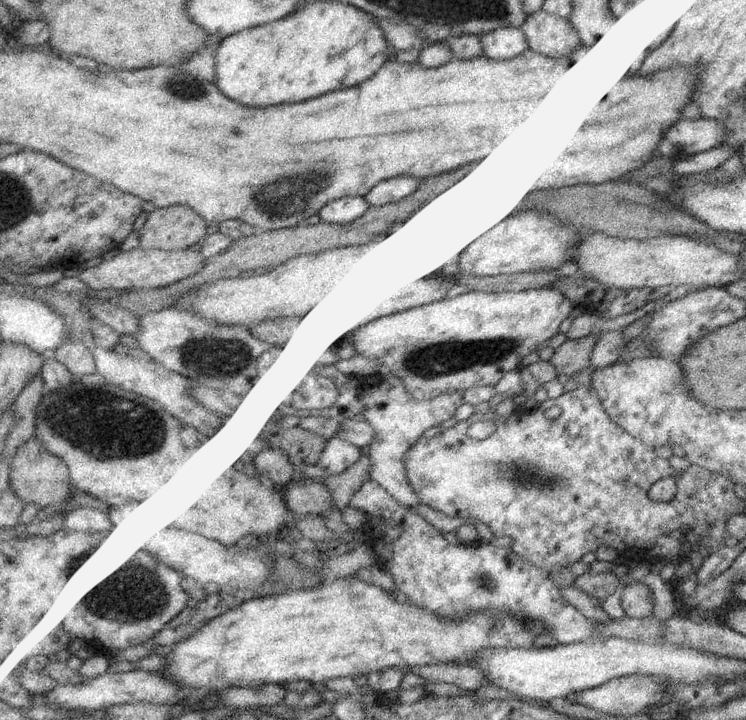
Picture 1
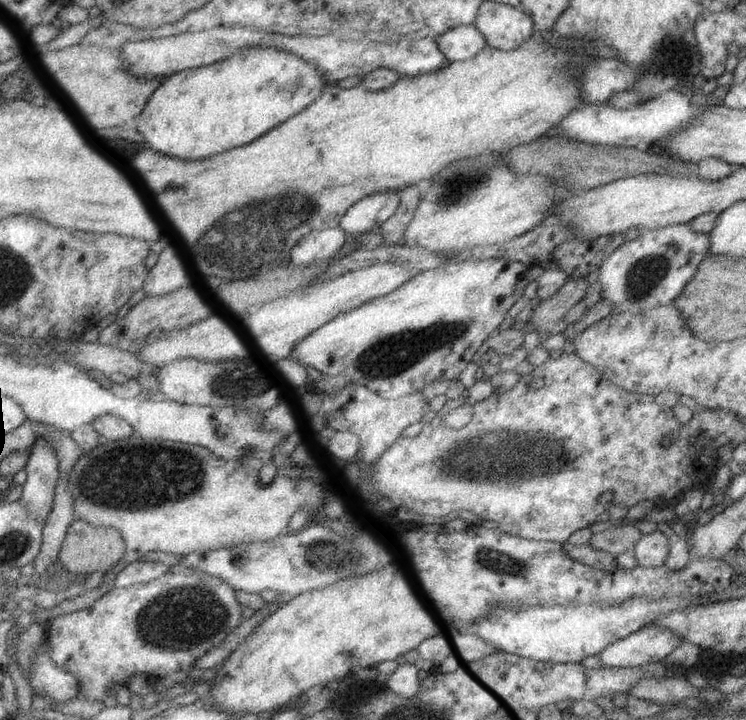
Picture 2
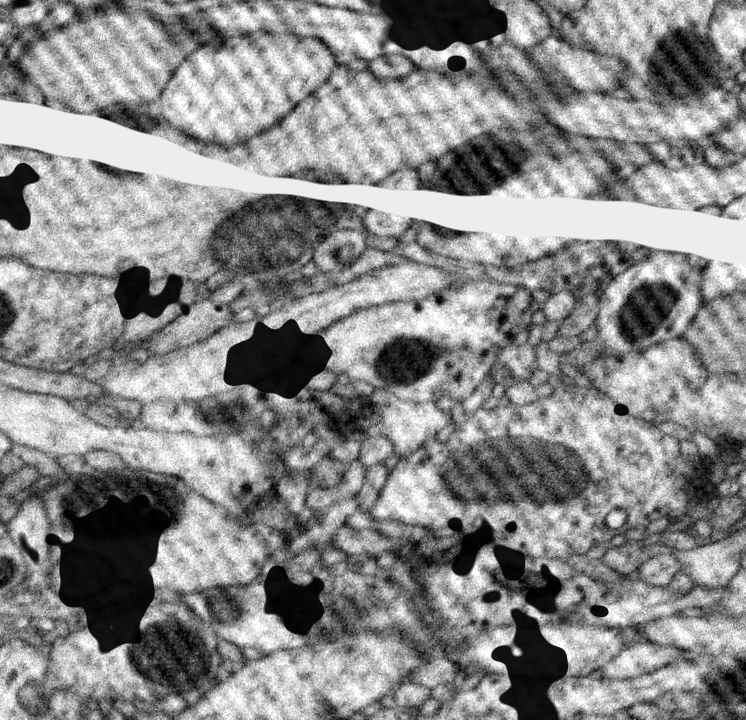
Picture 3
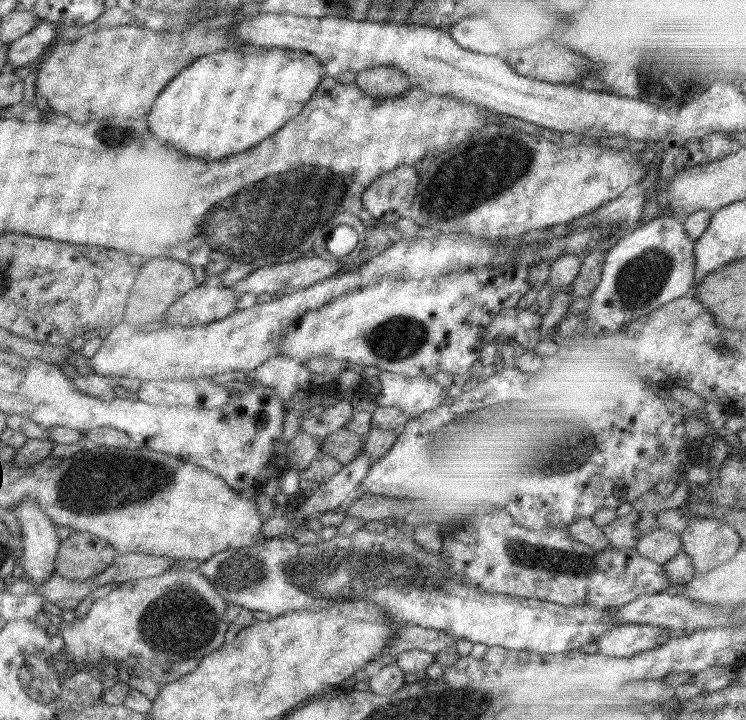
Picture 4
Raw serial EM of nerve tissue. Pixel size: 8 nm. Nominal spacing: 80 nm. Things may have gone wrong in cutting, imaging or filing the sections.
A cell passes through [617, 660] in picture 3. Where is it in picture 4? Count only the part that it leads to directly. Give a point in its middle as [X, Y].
[624, 640]

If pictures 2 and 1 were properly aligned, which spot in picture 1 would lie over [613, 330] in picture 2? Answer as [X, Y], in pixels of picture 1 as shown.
[630, 376]

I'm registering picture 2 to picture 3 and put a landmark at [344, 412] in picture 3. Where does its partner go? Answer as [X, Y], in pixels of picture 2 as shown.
[322, 409]

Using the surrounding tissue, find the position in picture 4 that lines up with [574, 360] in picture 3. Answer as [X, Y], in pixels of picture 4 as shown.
[577, 325]

